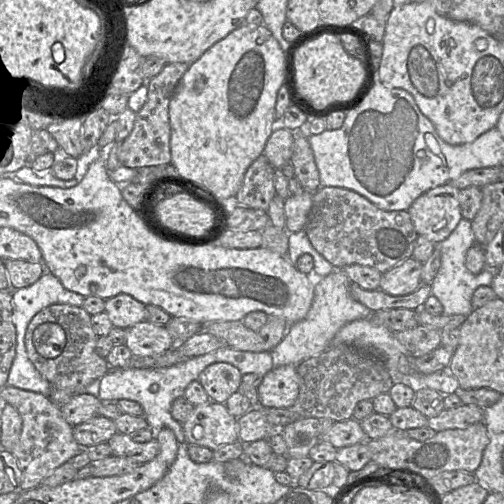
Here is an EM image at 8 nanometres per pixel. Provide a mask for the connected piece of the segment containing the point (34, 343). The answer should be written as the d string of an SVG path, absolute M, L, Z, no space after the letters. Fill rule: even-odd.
M54 304L39 311L30 321L25 347L29 360L54 389L69 391L71 397L110 371L105 358L96 352L98 336L92 328L91 315L70 304Z

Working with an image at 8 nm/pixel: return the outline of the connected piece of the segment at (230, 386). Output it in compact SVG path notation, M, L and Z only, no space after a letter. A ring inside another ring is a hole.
M218 362L206 367L198 380L211 401L225 404L232 394L240 391L242 376L232 364Z

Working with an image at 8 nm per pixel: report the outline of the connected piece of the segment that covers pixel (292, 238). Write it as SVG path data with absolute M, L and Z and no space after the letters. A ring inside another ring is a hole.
M305 230L289 233L287 258L296 266L297 260L303 254L309 254L313 258L313 270L324 278L314 287L314 298L308 314L302 320L292 324L282 341L270 351L274 367L298 365L325 352L332 346L332 340L344 325L357 319L372 316L372 311L369 308L351 296L351 281L347 275L342 270L336 270L332 264L315 250Z

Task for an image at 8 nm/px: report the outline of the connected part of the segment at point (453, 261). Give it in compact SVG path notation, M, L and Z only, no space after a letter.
M464 218L445 240L436 244L441 253L441 265L431 283L431 292L441 302L445 315L462 314L468 316L473 310L471 303L473 293L480 286L491 286L495 270L498 270L485 268L479 274L472 274L466 268L466 254L475 244L471 221Z

